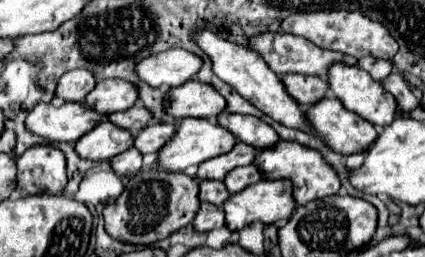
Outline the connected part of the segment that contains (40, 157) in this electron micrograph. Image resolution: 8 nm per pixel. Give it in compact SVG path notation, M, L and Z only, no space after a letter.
M36 145L26 149L18 159L16 187L28 195L60 193L66 185L66 159L54 145Z

